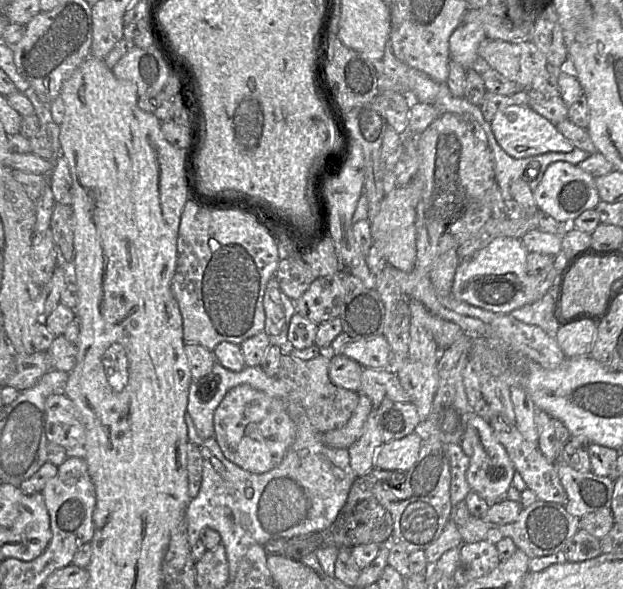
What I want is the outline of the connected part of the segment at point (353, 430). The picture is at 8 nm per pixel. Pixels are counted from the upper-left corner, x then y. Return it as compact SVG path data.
M360 394L358 405L347 423L323 434L324 444L331 448L349 449L360 437L365 421L372 409L373 403L370 399Z

